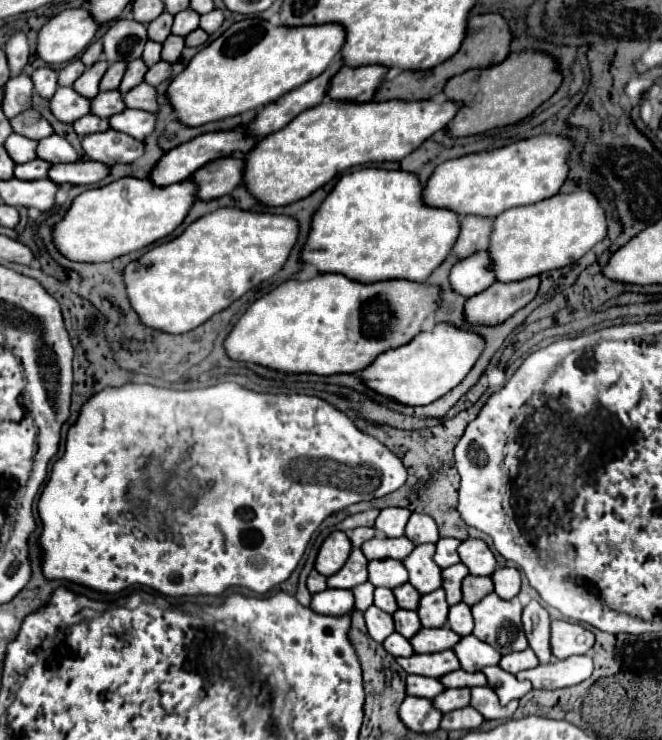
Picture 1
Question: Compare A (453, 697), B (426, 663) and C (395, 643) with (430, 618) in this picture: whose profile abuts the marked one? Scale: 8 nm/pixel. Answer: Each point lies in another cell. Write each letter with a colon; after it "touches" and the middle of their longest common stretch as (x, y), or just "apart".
A: apart
B: apart
C: apart

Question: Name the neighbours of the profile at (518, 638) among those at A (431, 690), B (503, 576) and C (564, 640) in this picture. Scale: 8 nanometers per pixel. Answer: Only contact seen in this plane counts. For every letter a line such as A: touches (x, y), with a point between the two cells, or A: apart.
A: apart
B: touches (504, 598)
C: apart

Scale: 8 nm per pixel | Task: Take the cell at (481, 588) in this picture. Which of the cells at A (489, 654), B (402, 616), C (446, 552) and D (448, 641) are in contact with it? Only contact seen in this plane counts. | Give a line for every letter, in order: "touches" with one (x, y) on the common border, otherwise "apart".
A: apart
B: apart
C: apart
D: apart

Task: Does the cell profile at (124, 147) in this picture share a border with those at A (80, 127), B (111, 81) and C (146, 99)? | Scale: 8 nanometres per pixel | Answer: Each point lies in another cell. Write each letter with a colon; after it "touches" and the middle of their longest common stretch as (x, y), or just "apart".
A: touches (95, 132)
B: apart
C: apart

